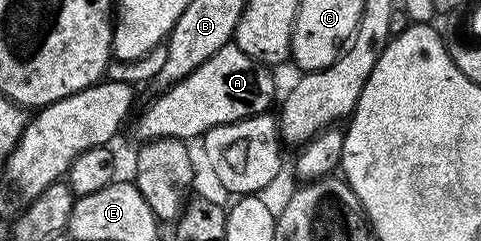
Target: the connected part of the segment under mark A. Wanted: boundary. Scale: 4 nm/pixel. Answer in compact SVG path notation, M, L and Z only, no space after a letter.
M235 43L225 45L215 51L207 63L199 63L191 75L156 94L153 105L147 106L137 121L140 140L156 141L158 137L200 138L211 127L270 112L269 104L277 93L277 81L269 73L272 72L266 66L248 57Z

